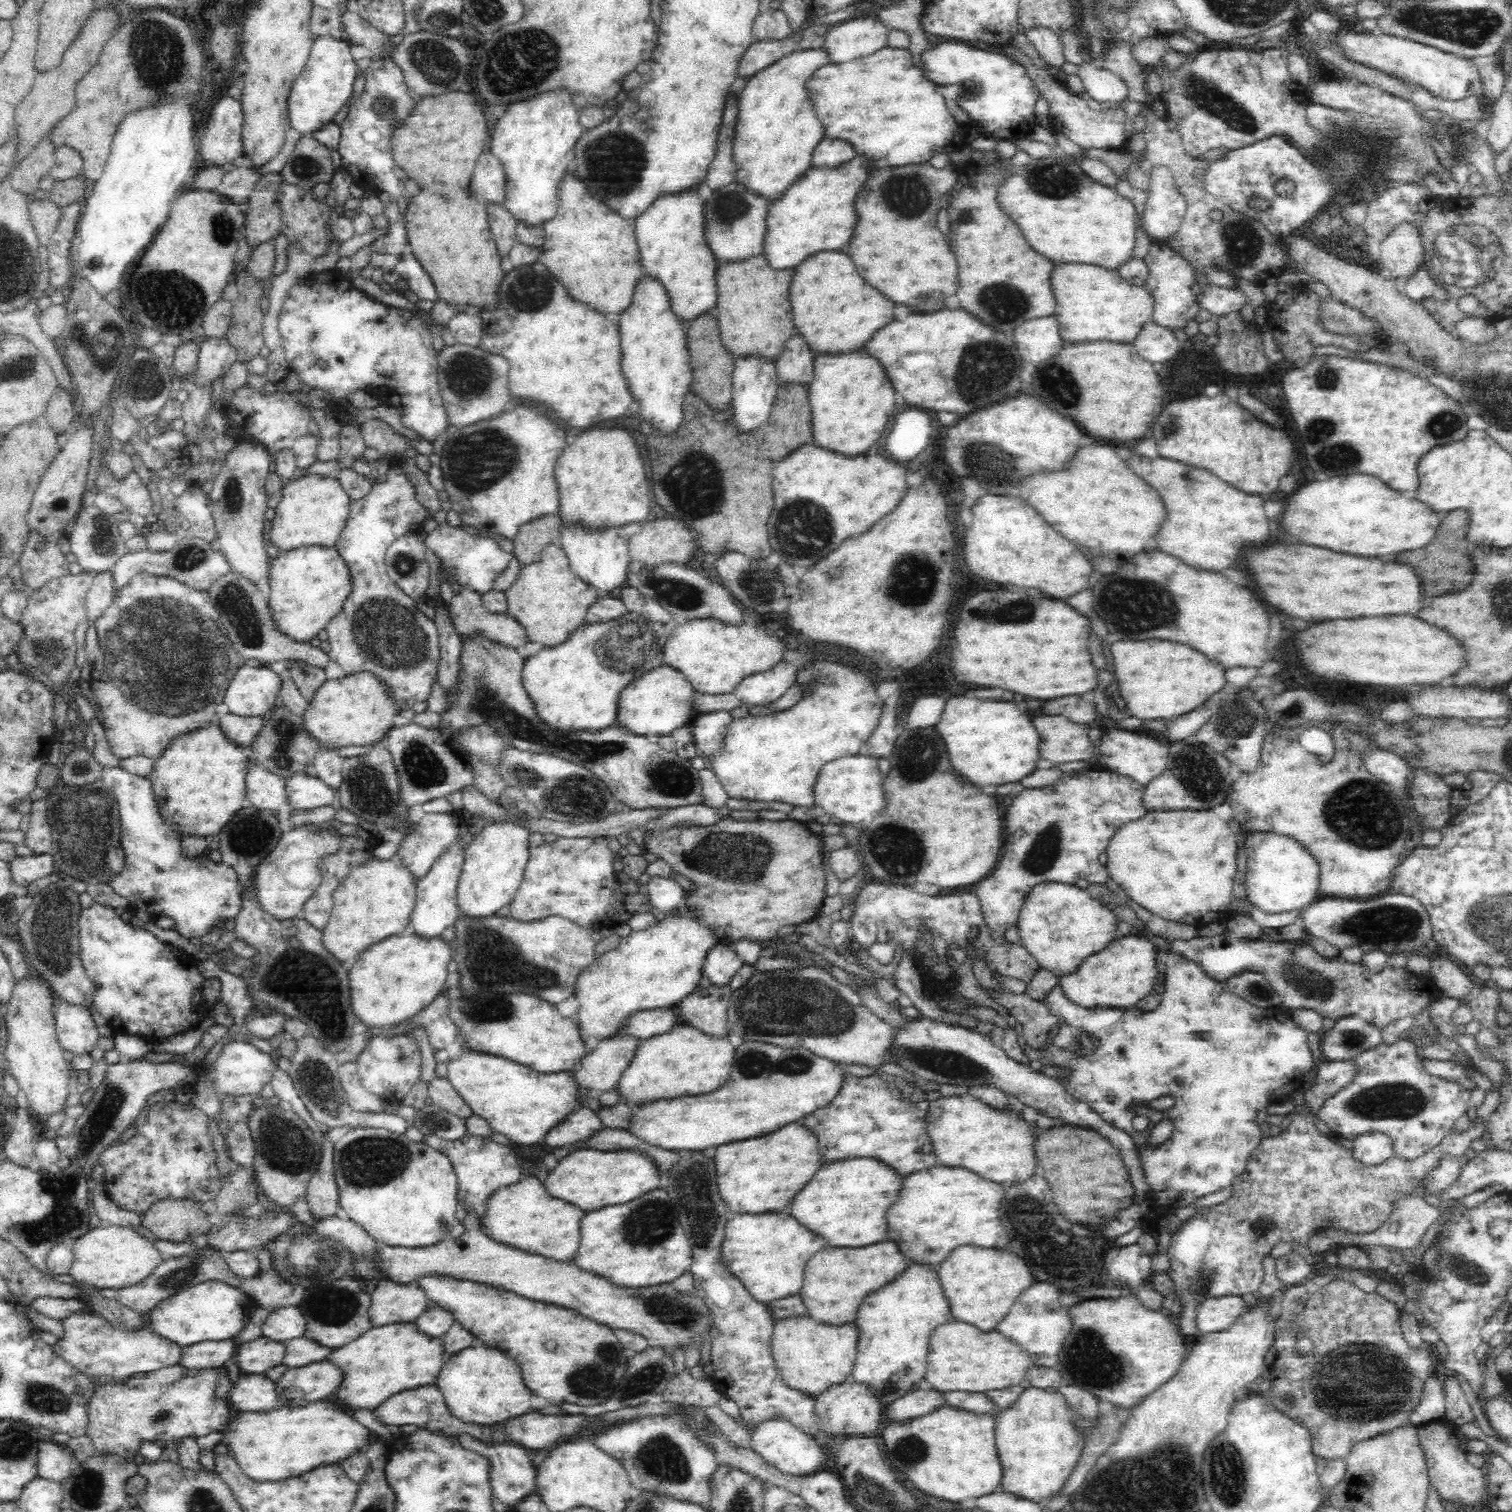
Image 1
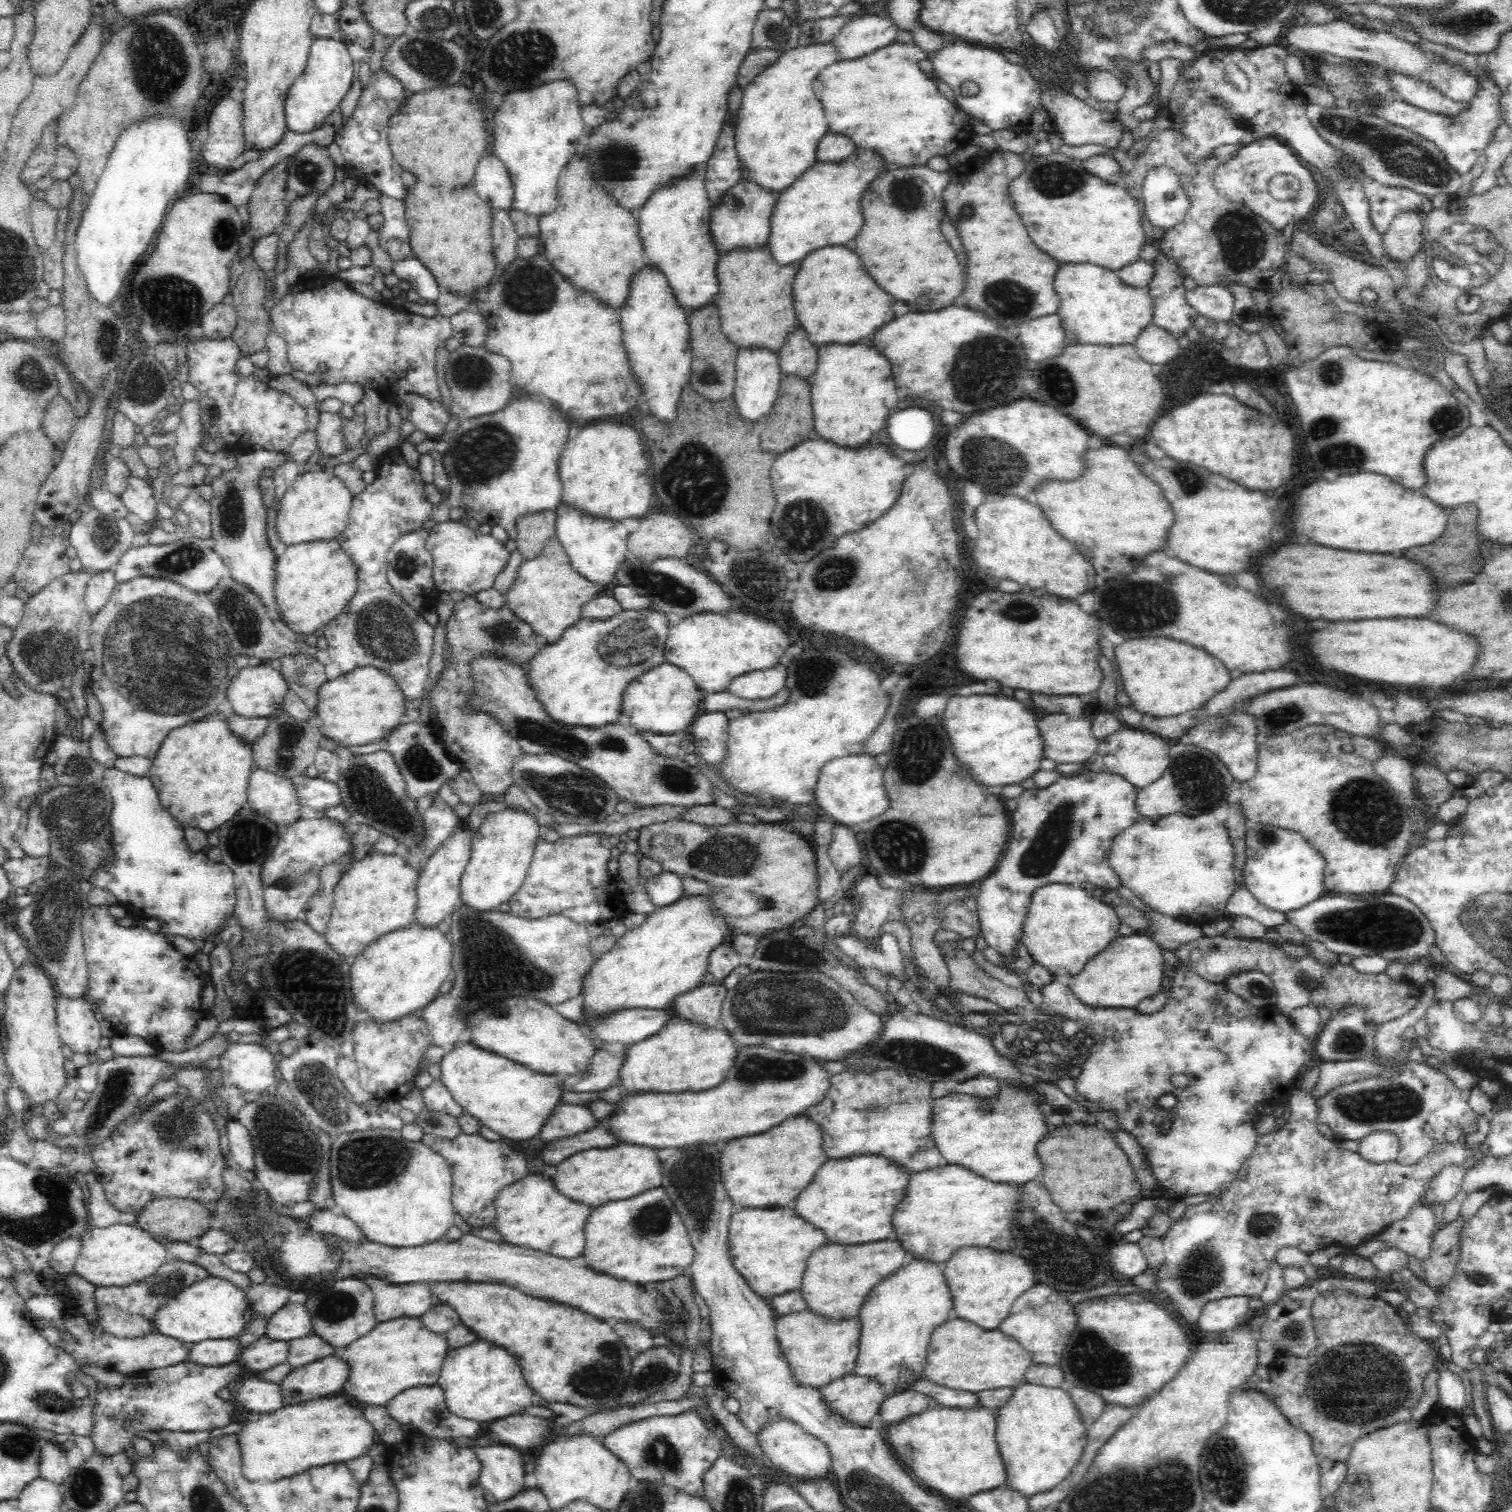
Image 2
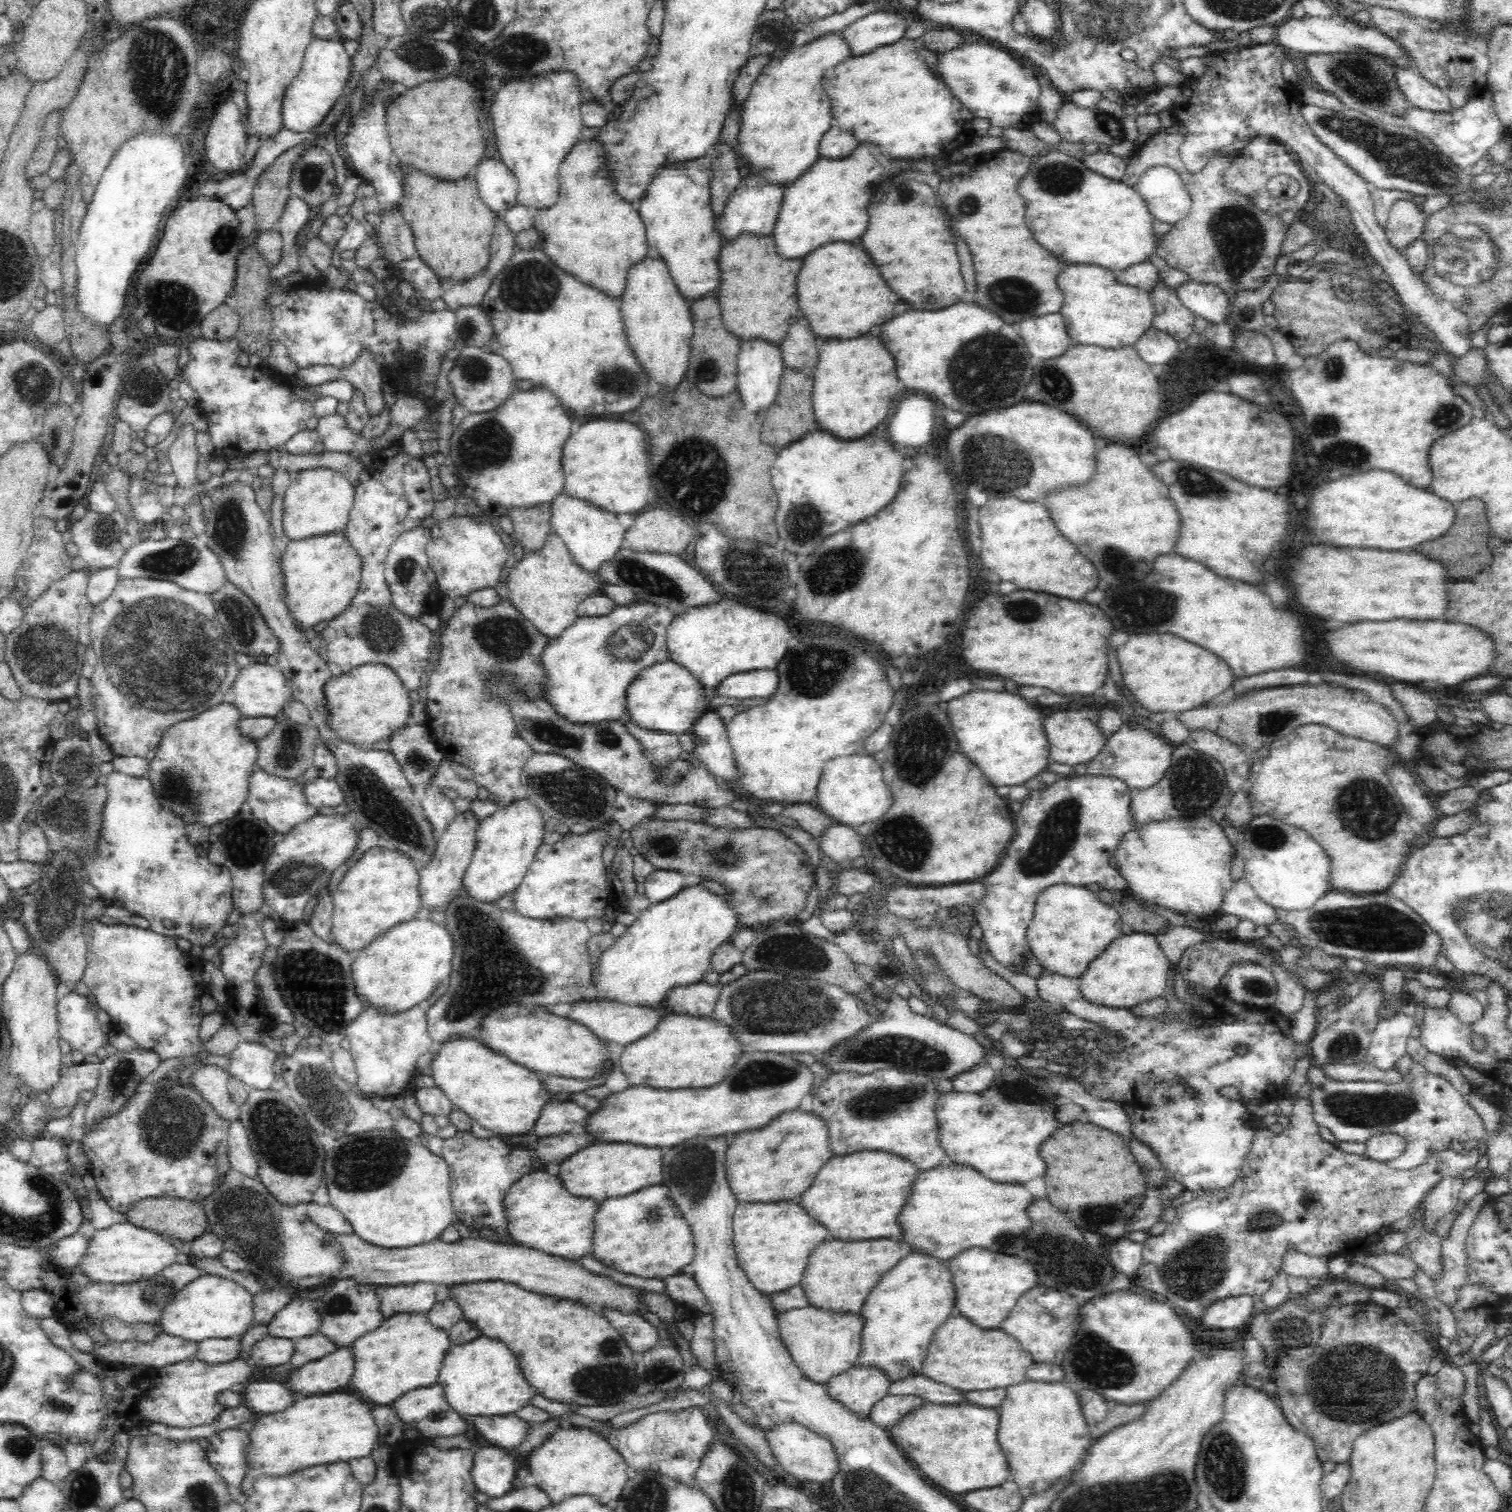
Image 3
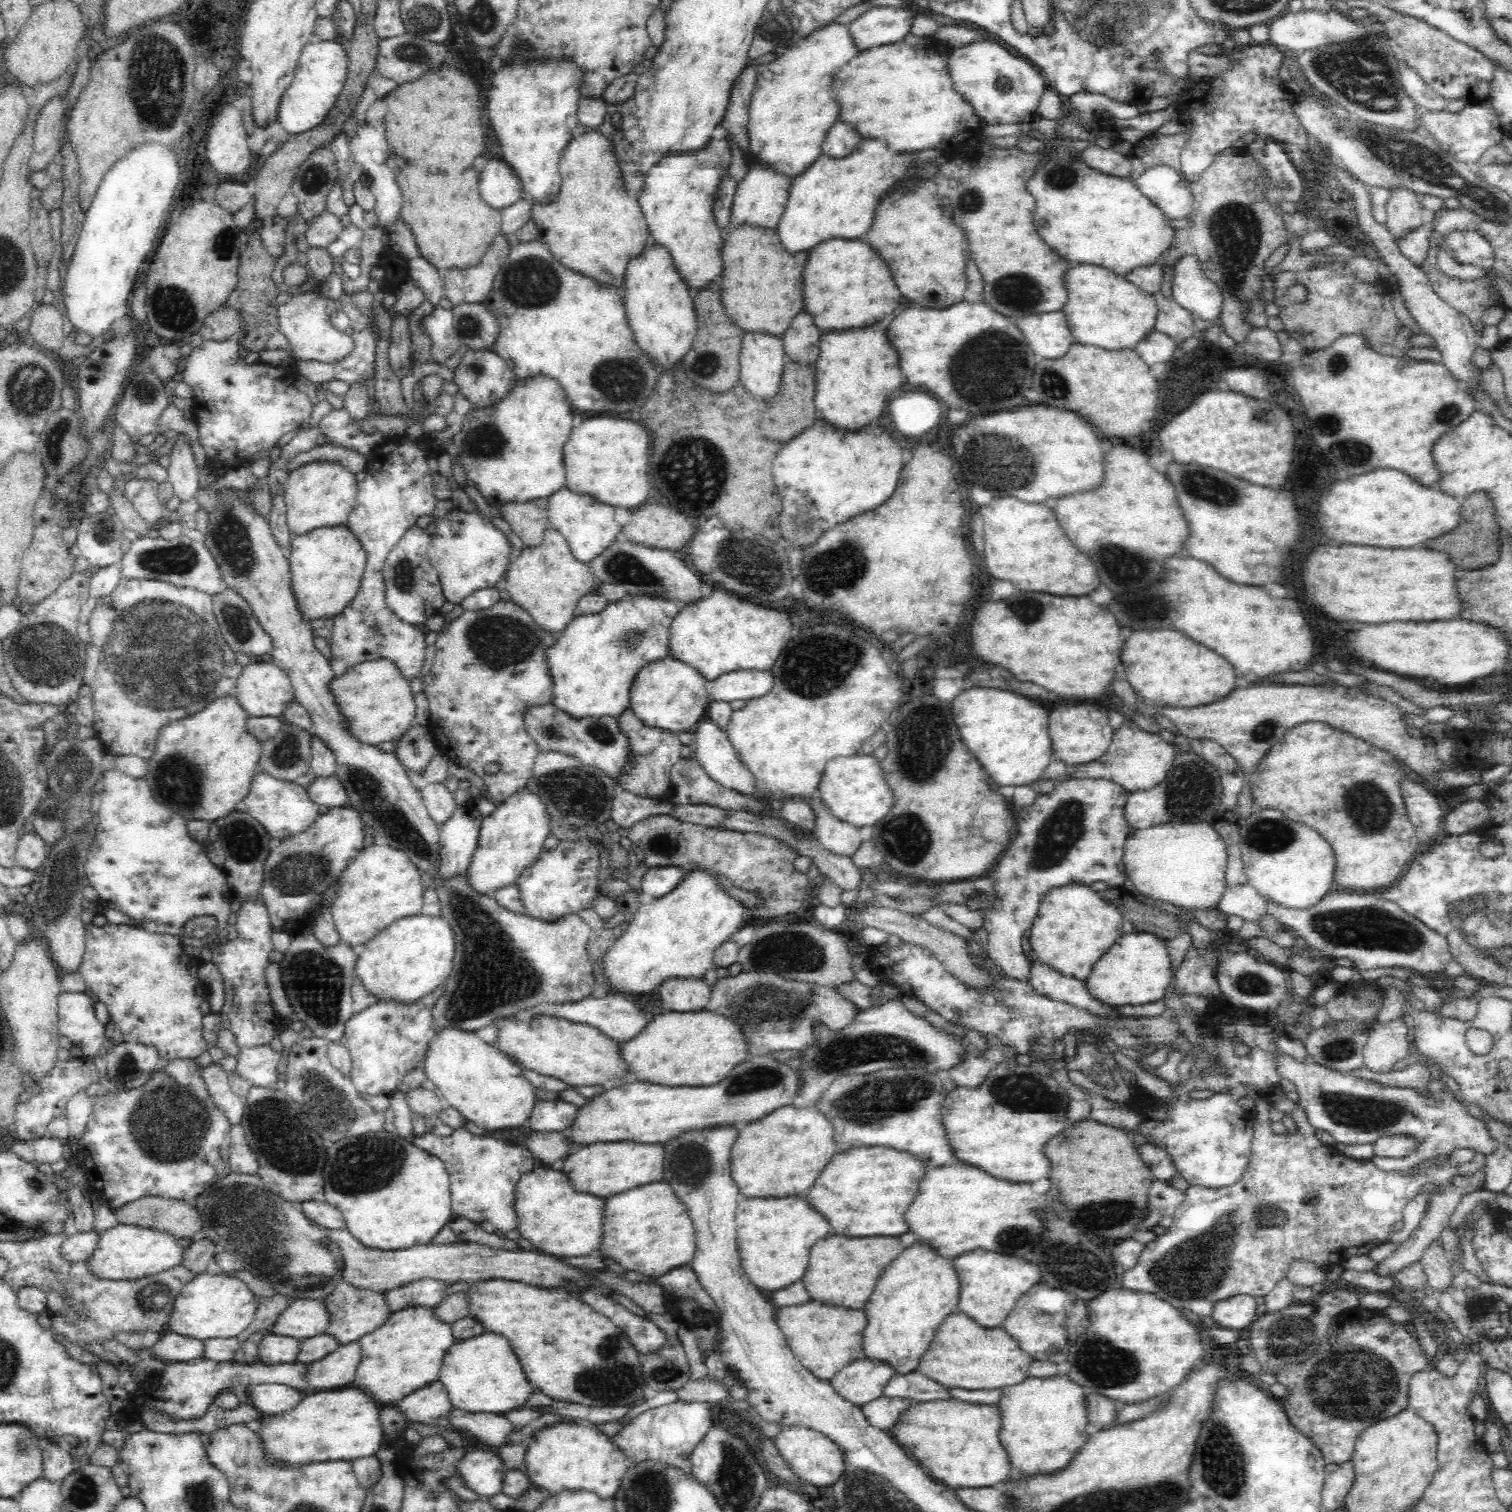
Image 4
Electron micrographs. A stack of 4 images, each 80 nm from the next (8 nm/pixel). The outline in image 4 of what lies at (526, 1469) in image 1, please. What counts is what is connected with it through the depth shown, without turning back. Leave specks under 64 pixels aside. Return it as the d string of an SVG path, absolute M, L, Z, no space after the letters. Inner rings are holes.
M474 1450L469 1452L461 1463L464 1484L480 1497L502 1493L507 1464L502 1456L492 1450Z

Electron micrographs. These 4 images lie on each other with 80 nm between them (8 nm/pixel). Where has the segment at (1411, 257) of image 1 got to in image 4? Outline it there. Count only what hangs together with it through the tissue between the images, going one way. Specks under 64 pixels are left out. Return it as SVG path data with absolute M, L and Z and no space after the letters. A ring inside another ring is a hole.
M1405 188L1390 190L1386 202L1387 221L1385 226L1396 241L1406 239L1422 224L1422 208L1420 196Z

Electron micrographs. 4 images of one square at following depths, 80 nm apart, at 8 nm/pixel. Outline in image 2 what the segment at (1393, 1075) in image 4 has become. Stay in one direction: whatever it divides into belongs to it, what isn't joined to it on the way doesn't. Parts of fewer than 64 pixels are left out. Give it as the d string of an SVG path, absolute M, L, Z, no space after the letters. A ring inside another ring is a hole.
M1356 1059L1350 1061L1330 1061L1321 1062L1320 1073L1316 1086L1310 1090L1310 1098L1320 1100L1324 1098L1326 1092L1338 1088L1344 1084L1350 1084L1360 1077L1372 1075L1384 1075L1389 1077L1389 1072L1383 1072L1376 1065L1366 1059Z

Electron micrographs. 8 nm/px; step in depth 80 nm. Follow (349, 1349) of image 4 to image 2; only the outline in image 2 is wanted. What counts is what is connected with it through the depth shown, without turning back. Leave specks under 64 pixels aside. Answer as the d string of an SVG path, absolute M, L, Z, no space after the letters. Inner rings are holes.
M335 1355L293 1367L279 1385L284 1406L330 1397L330 1394L338 1395L348 1375L347 1364Z

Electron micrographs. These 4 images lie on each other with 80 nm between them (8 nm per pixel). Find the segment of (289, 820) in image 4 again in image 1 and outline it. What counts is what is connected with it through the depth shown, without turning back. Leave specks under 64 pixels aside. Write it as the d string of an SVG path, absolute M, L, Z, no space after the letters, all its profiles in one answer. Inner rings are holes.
M252 759L248 760L248 764L245 766L244 782L246 787L246 801L254 805L254 807L277 813L282 806L287 805L287 798L285 797L285 778L268 771L266 767L263 767L260 763Z

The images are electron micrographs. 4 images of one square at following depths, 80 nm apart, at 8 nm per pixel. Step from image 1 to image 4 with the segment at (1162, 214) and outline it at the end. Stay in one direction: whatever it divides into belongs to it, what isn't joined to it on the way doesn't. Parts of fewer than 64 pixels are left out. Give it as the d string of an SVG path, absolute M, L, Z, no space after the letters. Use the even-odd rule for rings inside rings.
M1156 165L1148 168L1134 183L1149 202L1159 208L1170 221L1186 218L1191 210L1192 193L1183 184L1179 172L1172 167Z

